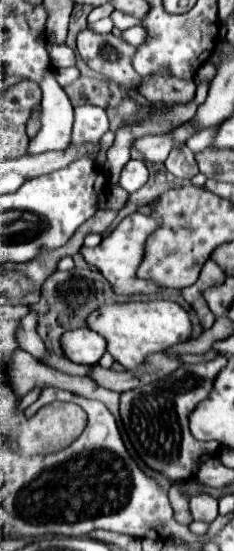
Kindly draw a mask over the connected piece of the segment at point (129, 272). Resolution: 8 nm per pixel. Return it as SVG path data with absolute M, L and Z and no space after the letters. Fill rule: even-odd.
M130 214L126 216L96 248L82 248L82 256L86 258L86 262L94 268L98 268L102 272L102 276L108 280L108 284L112 286L112 290L116 294L122 296L134 296L134 294L156 294L158 290L162 290L162 286L158 286L156 282L148 282L148 280L136 280L136 270L144 260L144 244L148 240L148 236L160 226L158 220L144 216L144 214Z

